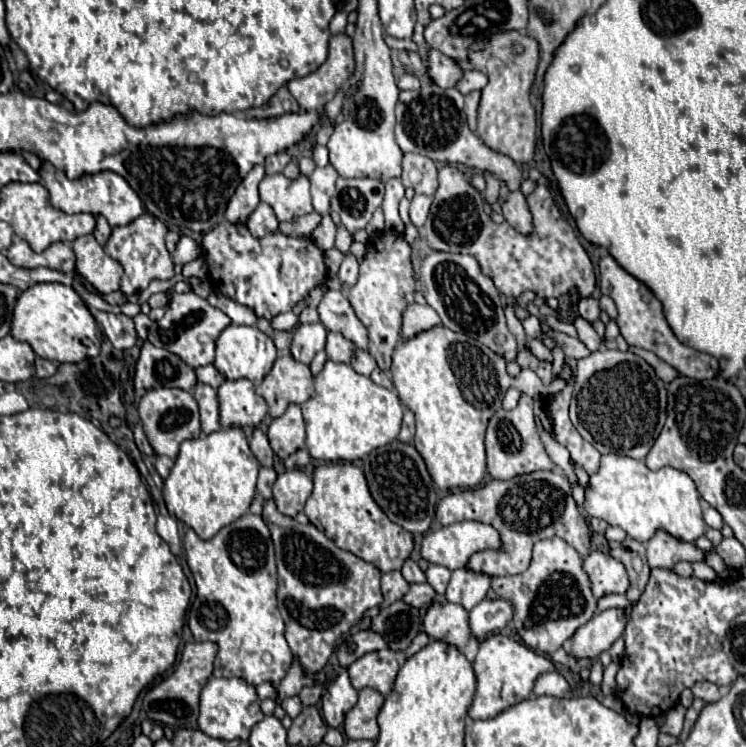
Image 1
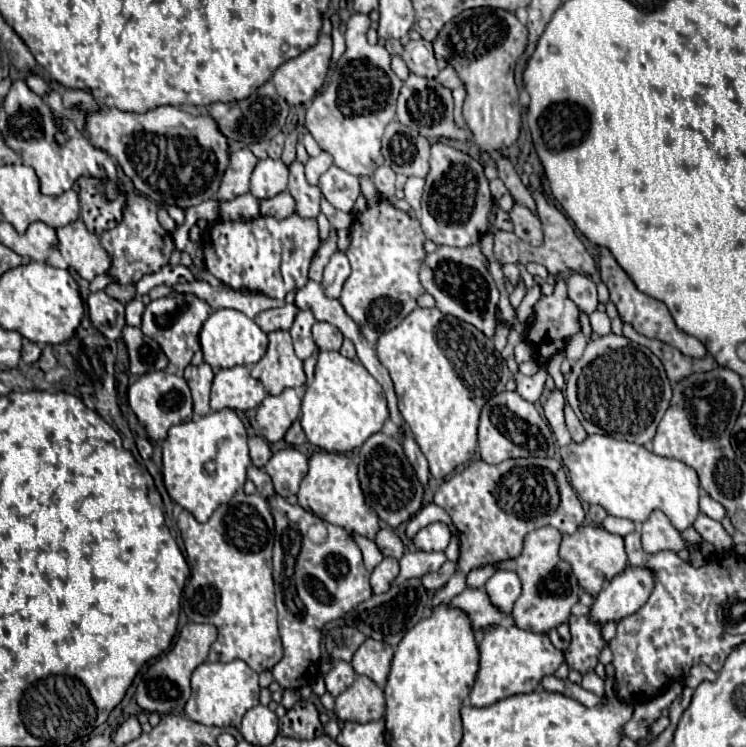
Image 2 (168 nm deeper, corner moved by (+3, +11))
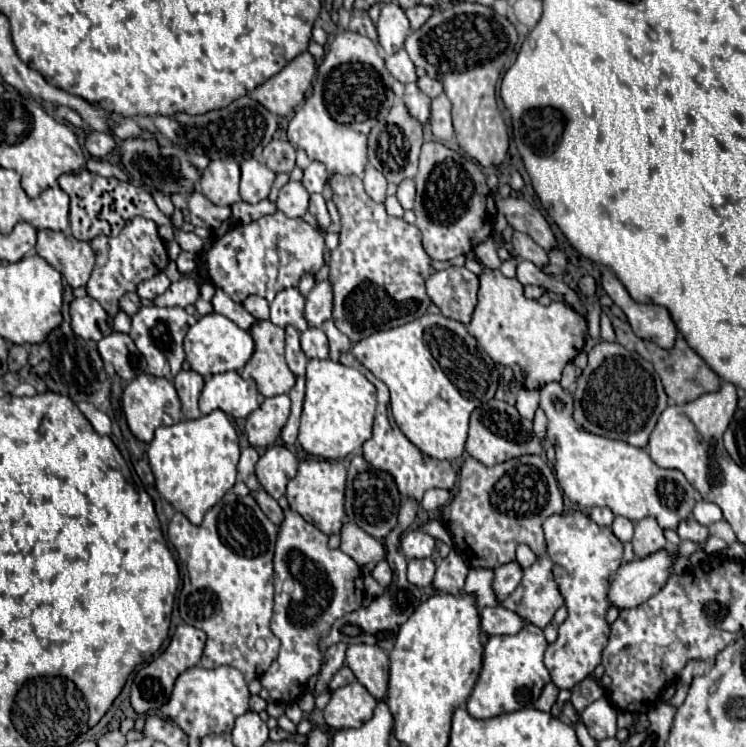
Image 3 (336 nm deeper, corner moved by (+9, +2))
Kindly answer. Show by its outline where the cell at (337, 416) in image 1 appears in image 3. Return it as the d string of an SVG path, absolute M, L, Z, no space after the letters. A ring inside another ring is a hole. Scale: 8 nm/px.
M311 359L305 381L307 391L297 437L301 447L309 455L323 459L343 459L349 453L357 453L371 437L377 405L375 385L357 367L345 367L331 359Z

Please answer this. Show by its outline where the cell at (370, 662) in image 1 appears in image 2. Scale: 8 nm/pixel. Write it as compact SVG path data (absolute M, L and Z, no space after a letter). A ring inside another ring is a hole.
M367 638L353 654L351 666L357 674L369 676L379 688L383 688L389 676L391 658L393 658L393 648L389 644Z

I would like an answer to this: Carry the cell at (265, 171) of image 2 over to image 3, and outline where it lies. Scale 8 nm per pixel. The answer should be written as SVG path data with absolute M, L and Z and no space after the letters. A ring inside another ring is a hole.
M257 159L241 163L241 199L247 203L259 203L267 199L275 173Z

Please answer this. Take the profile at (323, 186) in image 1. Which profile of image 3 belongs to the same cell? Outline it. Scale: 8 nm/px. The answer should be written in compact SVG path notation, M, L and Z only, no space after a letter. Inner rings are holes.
M313 161L313 163L305 169L305 175L303 175L301 183L305 185L305 189L307 189L309 193L321 193L323 187L325 187L325 183L327 183L327 179L329 179L329 173L327 173L325 165L321 165L319 161Z

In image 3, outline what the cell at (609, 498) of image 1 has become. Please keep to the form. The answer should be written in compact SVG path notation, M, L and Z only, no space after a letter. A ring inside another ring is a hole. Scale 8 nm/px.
M549 383L541 391L539 407L547 415L547 439L553 443L557 461L555 477L561 491L579 507L609 507L615 515L631 521L655 517L663 529L677 529L695 505L695 489L677 469L663 469L653 463L645 449L609 441L581 429L573 421L573 393L559 383Z

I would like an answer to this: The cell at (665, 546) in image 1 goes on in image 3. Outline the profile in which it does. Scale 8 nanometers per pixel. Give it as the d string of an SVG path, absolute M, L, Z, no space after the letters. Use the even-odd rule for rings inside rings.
M645 517L635 523L635 535L633 535L631 543L633 543L633 551L637 557L647 557L647 555L667 547L663 529L657 525L657 521L653 517Z

